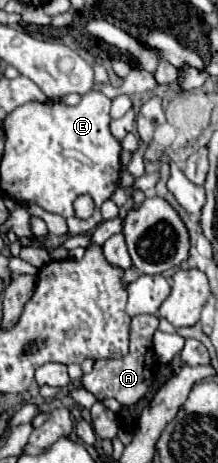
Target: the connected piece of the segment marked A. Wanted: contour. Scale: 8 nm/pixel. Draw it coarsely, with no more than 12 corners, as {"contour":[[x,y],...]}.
{"contour":[[133,316],[131,352],[97,360],[81,388],[139,402],[157,370],[157,316]]}

